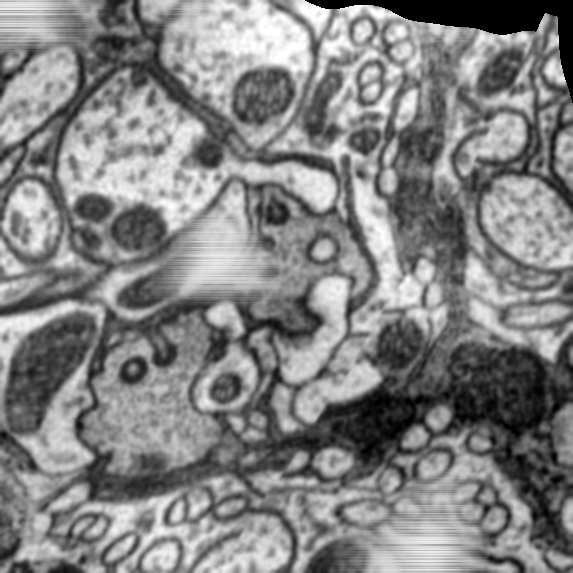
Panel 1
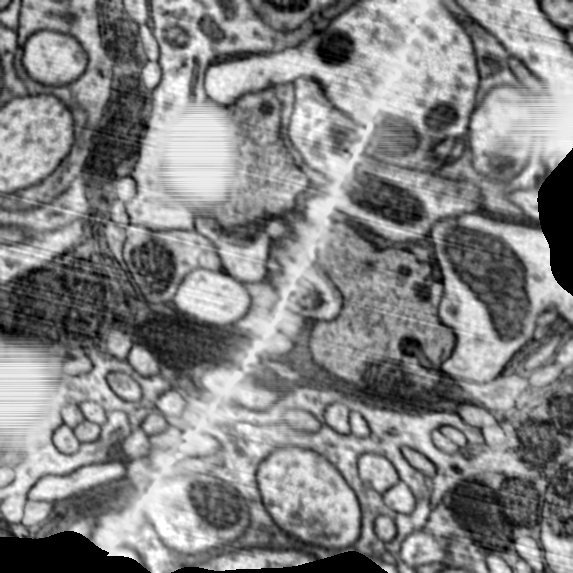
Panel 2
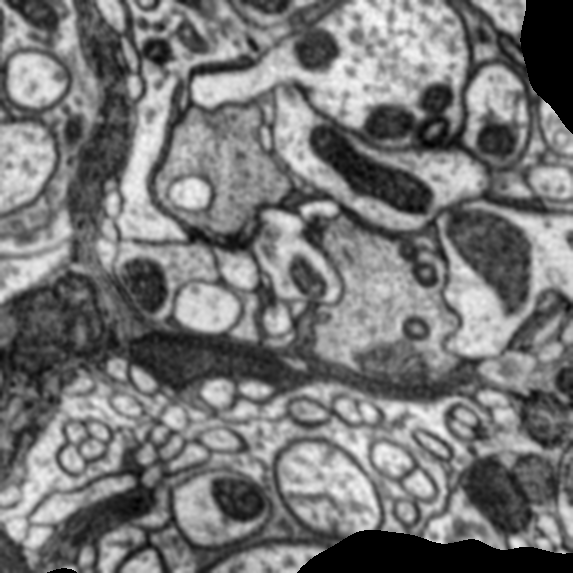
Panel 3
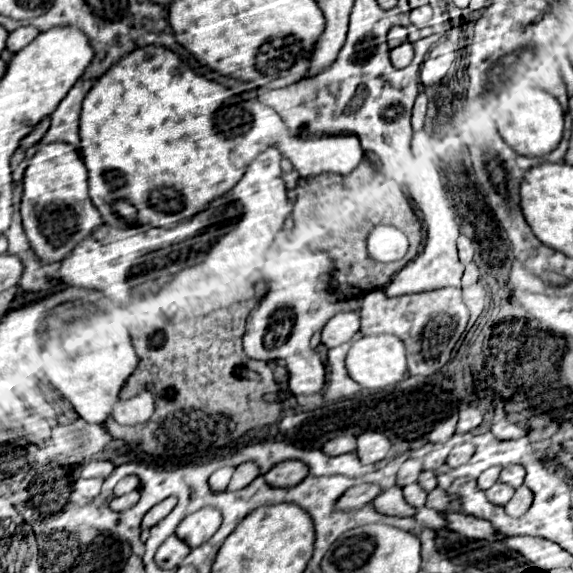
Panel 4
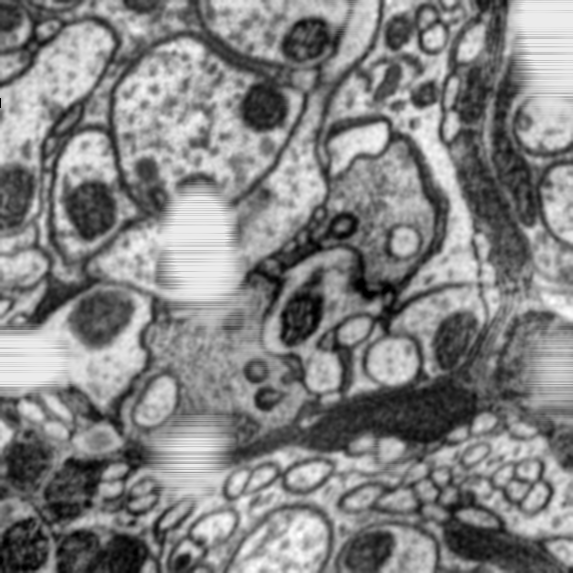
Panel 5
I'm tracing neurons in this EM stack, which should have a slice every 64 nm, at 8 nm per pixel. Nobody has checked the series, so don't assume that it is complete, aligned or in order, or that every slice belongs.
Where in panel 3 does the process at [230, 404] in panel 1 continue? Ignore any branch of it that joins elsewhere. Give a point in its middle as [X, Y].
[299, 271]

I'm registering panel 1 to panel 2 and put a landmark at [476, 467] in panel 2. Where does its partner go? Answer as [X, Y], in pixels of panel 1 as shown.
[62, 559]

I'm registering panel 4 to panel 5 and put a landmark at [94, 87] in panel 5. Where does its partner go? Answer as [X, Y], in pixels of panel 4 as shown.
[63, 99]

